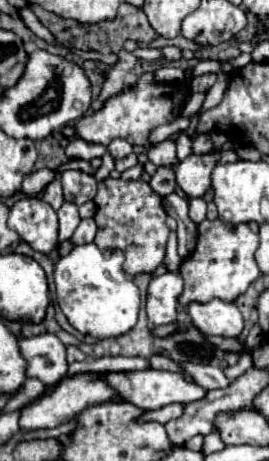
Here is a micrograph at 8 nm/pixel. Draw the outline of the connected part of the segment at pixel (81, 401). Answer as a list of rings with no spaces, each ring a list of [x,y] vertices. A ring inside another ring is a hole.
[[[96,371],[64,375],[50,391],[46,387],[32,403],[28,403],[20,409],[20,429],[22,431],[52,429],[52,427],[58,427],[62,423],[74,421],[84,409],[88,409],[88,405],[102,405],[102,403],[108,403],[108,401],[124,403],[124,397],[120,397],[120,393],[116,393],[116,389],[112,389],[104,381],[104,375],[106,373],[96,373]]]

